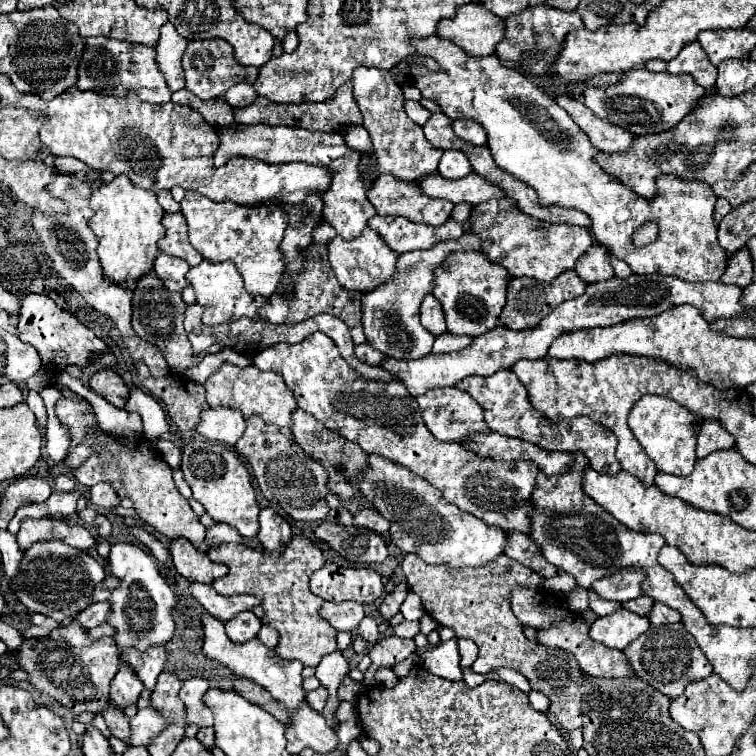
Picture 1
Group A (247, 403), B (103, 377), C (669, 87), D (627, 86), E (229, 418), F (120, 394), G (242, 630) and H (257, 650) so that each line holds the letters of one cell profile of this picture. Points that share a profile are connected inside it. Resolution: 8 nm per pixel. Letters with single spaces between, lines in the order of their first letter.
A
B F
C D
E
G
H

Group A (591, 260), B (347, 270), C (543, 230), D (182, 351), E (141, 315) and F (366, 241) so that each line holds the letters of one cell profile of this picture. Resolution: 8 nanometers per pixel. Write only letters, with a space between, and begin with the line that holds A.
A
B F
C
D E

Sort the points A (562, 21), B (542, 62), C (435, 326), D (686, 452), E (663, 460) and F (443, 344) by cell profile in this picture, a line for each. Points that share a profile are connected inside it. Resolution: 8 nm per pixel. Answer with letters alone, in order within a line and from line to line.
A B
C
D E
F

